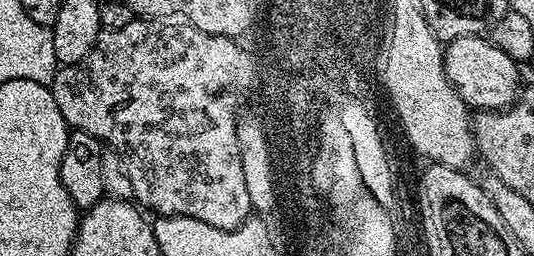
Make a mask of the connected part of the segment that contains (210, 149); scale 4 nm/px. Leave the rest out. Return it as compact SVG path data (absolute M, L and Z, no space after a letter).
M136 17L133 18L130 25L122 25L122 29L101 30L100 35L96 38L94 49L90 49L90 53L85 59L61 66L50 84L52 96L54 101L58 101L58 109L62 109L62 117L68 123L69 128L90 133L105 144L111 145L113 143L117 147L113 148L126 156L131 167L128 176L134 185L134 199L141 208L147 209L149 212L151 212L150 210L156 211L152 213L157 216L194 217L198 221L206 221L206 225L214 225L214 229L232 231L236 227L241 227L253 214L250 192L246 189L246 177L242 175L240 146L236 140L236 123L233 119L233 112L244 98L253 94L258 83L257 60L253 56L251 59L236 43L239 42L227 35L202 33L202 29L198 29L187 21L165 21Z

